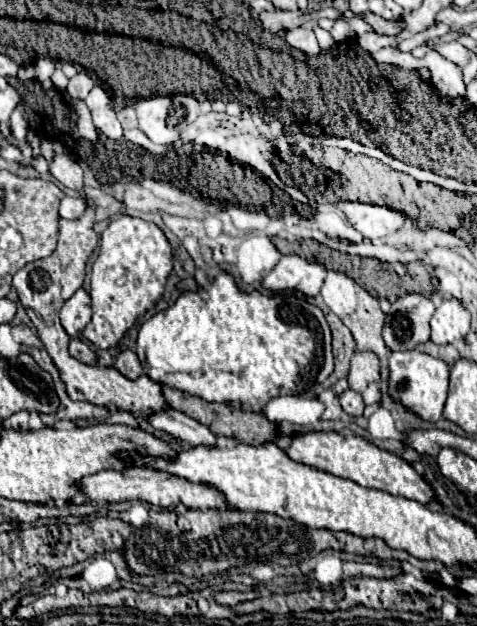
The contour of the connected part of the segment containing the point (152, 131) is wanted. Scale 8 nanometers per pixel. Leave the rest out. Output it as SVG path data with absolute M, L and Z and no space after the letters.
M156 96L150 100L138 100L134 104L134 110L138 114L140 130L158 144L172 146L180 138L180 130L176 130L174 124L168 124L168 116L174 102L172 96Z

